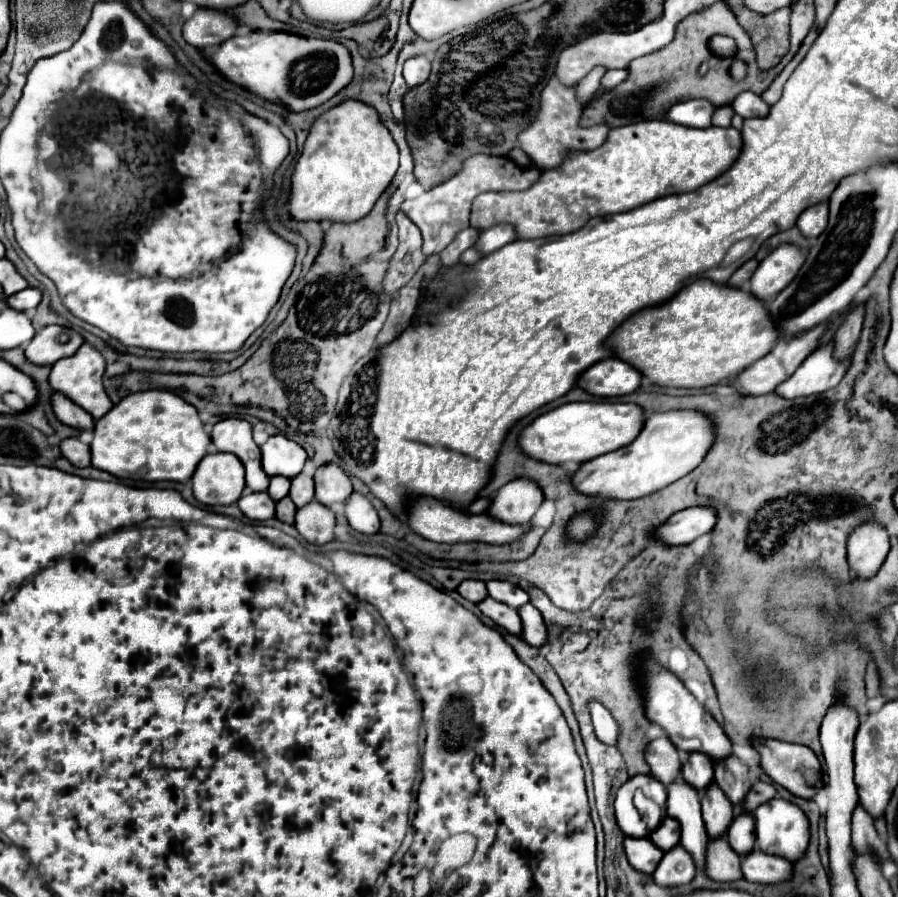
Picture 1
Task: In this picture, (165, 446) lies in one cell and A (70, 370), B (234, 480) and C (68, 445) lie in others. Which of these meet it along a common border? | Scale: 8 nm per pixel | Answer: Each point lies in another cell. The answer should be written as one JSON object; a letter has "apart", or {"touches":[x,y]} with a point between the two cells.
{"A":{"touches":[105,413]},"B":{"touches":[198,464]},"C":{"touches":[90,452]}}

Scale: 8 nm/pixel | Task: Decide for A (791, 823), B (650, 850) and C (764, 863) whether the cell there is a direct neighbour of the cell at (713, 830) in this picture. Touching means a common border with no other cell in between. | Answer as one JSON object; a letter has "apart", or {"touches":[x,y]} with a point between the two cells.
{"A":"apart","B":"apart","C":"apart"}

